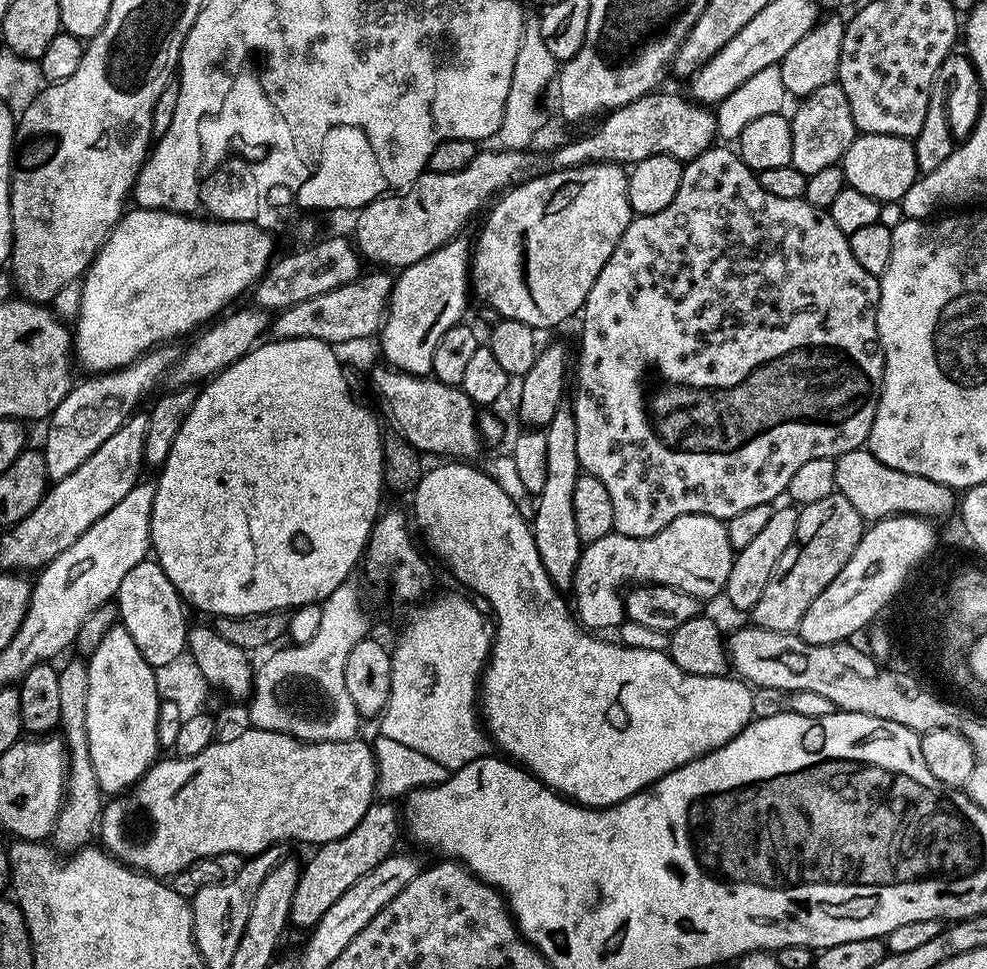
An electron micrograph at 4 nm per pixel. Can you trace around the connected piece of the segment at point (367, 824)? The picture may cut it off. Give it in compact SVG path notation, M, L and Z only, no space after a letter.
M374 802L366 810L362 822L358 822L358 826L350 830L350 834L329 844L319 845L308 864L306 860L303 865L298 890L294 890L291 923L304 928L303 930L312 929L322 918L322 914L326 914L326 910L330 910L330 906L334 906L334 902L338 902L338 898L342 898L342 894L346 894L346 890L350 890L350 886L358 882L358 878L370 874L374 866L393 855L396 835L402 832L401 820L401 813L395 803Z

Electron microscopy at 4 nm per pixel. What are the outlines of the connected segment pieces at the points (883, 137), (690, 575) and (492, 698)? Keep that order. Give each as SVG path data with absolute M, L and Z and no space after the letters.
M865 132L857 135L856 140L850 142L846 150L842 167L847 187L859 190L862 194L870 194L870 198L881 202L900 201L918 175L913 141L907 136L890 134Z
M686 514L682 518L674 518L674 522L670 522L670 526L666 526L658 534L654 534L650 538L630 538L629 536L622 535L621 532L613 530L606 538L598 538L598 542L593 544L583 545L580 553L580 561L576 567L576 573L572 579L572 586L570 589L571 595L576 595L576 604L574 600L574 612L578 617L579 623L588 630L600 630L596 628L612 628L612 630L619 629L620 625L624 623L626 617L624 615L624 591L629 586L638 584L665 584L671 588L682 590L686 594L694 594L700 601L708 602L711 596L720 596L726 586L726 578L730 578L730 570L732 569L732 558L734 549L730 542L730 534L728 533L727 523L713 516L706 514Z
M440 462L437 468L429 467L424 477L418 482L415 492L411 493L414 524L424 530L424 536L432 543L434 551L448 563L448 568L464 584L472 584L479 598L490 598L492 616L494 617L494 635L492 637L491 657L482 673L479 685L478 708L482 713L482 724L490 737L491 743L505 757L531 772L536 779L557 794L566 794L567 799L590 808L610 808L630 798L635 792L642 792L652 787L657 780L666 774L678 770L683 764L697 760L708 752L721 748L730 742L748 724L752 723L752 692L745 681L731 675L698 676L686 674L668 657L667 651L646 650L645 648L627 648L625 644L608 640L599 640L599 635L585 630L578 623L573 609L563 600L561 589L555 588L546 574L546 566L542 566L542 558L538 558L538 546L534 546L532 529L529 521L524 520L514 502L507 497L505 490L498 482L489 479L487 473L479 467L471 468L468 462Z

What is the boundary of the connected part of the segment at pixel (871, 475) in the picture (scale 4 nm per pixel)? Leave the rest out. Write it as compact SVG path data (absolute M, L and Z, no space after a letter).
M867 447L850 450L835 457L835 461L836 491L846 498L846 502L850 502L850 506L854 506L854 510L858 510L865 521L875 522L888 516L937 518L936 516L950 515L957 507L958 496L953 489L918 474L894 470L886 466L886 462L878 462L878 458L874 458Z

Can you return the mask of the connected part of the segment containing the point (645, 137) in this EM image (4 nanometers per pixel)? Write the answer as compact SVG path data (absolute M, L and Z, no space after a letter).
M663 90L650 92L633 104L607 113L599 121L600 128L554 149L545 160L542 153L532 152L528 148L508 149L500 146L496 148L497 152L477 151L470 166L457 172L438 174L425 170L407 190L379 196L355 213L354 243L361 257L365 261L373 260L376 263L373 265L387 266L392 270L408 268L414 262L434 254L434 250L443 244L457 239L463 233L460 231L471 222L472 215L480 207L483 209L497 194L517 184L525 184L536 176L545 175L546 169L548 172L561 172L583 164L605 162L631 166L642 162L642 158L658 154L672 156L681 162L698 158L698 154L713 147L717 139L716 118L705 105L684 96L675 96Z

